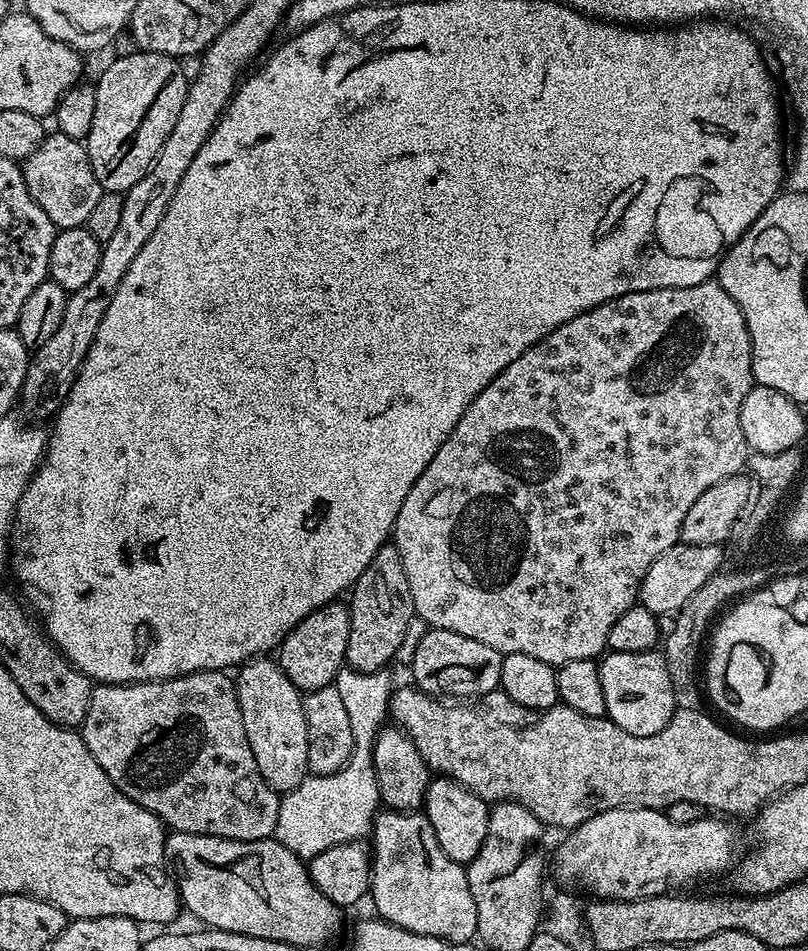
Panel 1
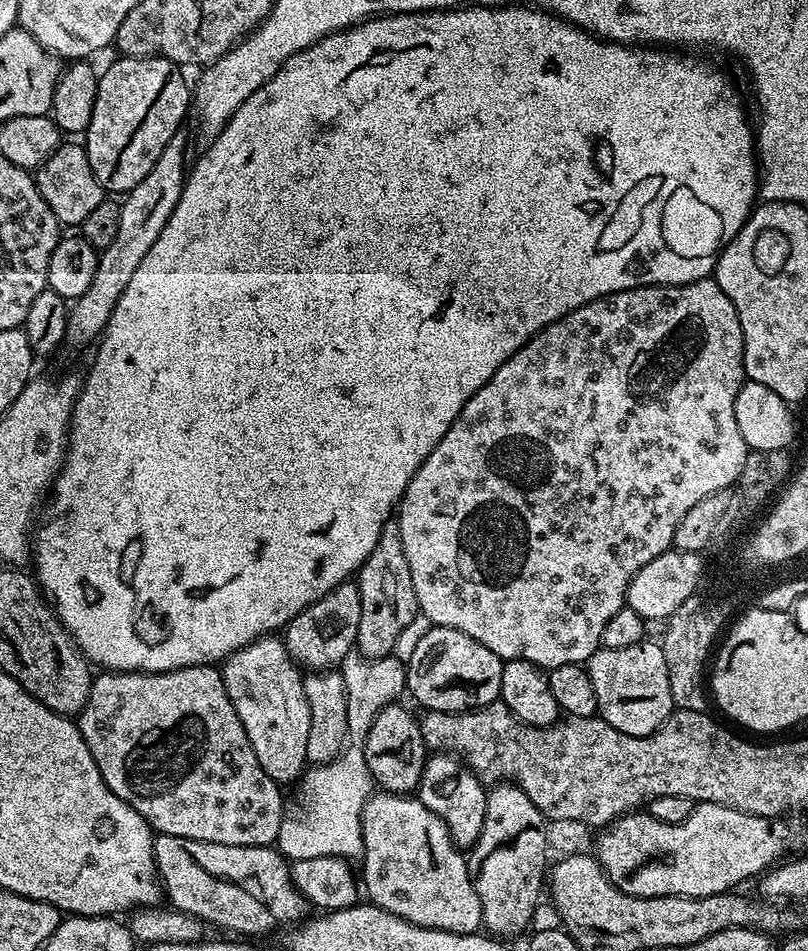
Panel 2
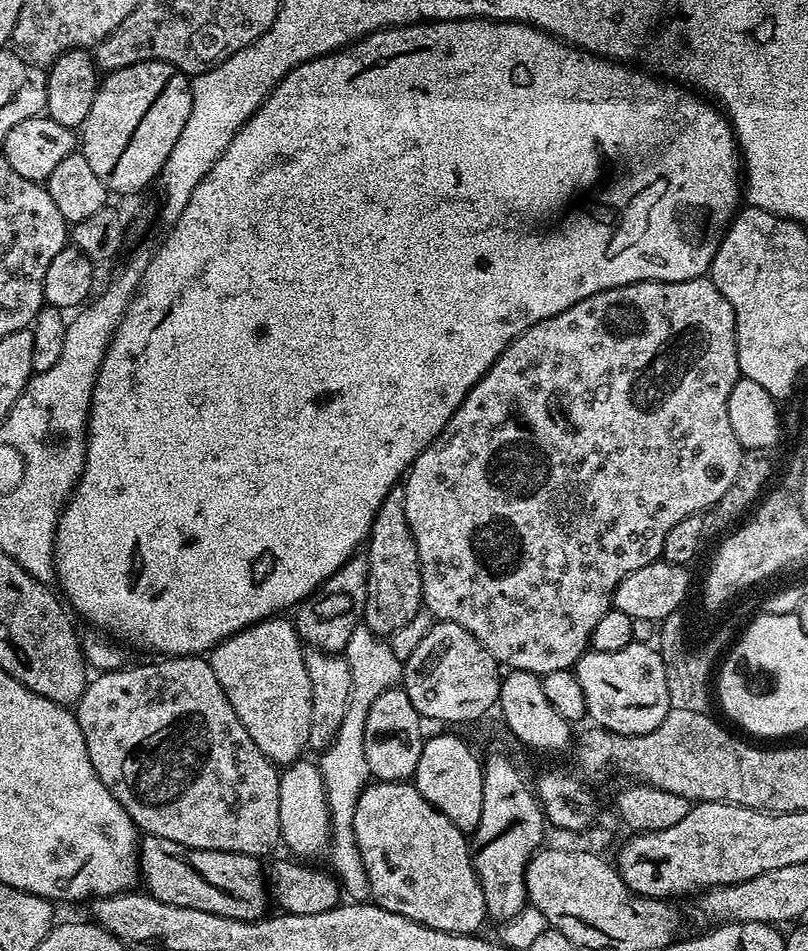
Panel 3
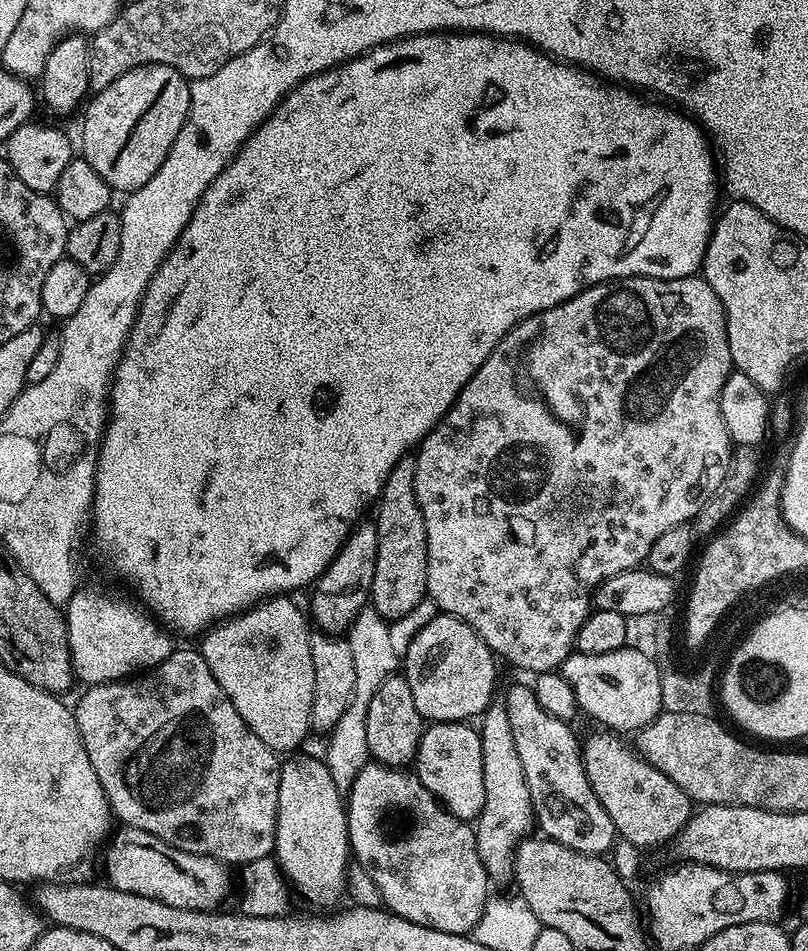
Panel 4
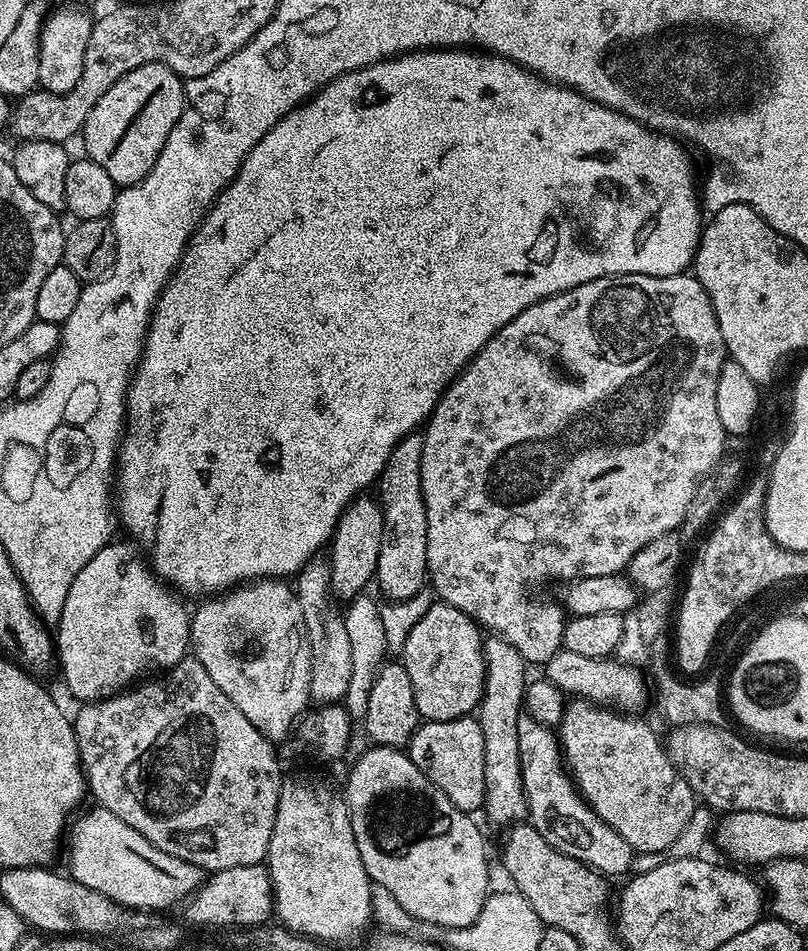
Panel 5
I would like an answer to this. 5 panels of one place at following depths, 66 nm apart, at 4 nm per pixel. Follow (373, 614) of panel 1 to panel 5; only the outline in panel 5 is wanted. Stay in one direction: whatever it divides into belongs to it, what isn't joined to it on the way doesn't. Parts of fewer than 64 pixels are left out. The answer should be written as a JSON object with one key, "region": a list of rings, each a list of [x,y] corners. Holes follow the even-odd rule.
{"region":[[[419,431],[411,432],[394,450],[390,450],[390,458],[386,458],[386,466],[378,481],[380,496],[378,503],[384,521],[382,522],[382,550],[378,550],[378,566],[375,583],[380,584],[381,592],[389,601],[414,598],[418,590],[426,587],[428,580],[428,563],[426,562],[426,506],[422,498],[422,446],[424,437]]]}

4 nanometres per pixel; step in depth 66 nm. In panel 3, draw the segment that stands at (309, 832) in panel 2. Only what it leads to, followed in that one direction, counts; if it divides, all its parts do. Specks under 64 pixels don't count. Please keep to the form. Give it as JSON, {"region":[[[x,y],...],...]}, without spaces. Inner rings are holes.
{"region":[[[359,627],[350,634],[350,642],[346,642],[342,653],[344,661],[350,666],[350,702],[346,706],[346,714],[342,718],[342,726],[338,726],[338,734],[334,742],[319,753],[318,763],[322,782],[326,786],[328,809],[332,819],[330,837],[330,853],[332,852],[331,871],[334,873],[343,895],[352,902],[364,902],[372,895],[368,871],[362,862],[362,854],[358,850],[358,842],[354,838],[354,810],[358,810],[358,798],[362,790],[370,783],[370,773],[366,766],[366,714],[370,714],[370,706],[374,706],[378,694],[386,694],[386,690],[397,687],[404,678],[404,661],[394,654],[391,643],[383,636],[376,636],[366,627]]]}

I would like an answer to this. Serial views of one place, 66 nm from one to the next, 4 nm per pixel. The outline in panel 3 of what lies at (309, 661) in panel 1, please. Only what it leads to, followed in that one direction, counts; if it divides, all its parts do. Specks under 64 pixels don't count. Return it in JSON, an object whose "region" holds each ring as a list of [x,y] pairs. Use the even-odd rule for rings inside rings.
{"region":[[[364,554],[351,556],[322,587],[300,601],[294,612],[296,633],[309,648],[323,652],[343,653],[350,634],[361,627],[368,593],[368,557]]]}

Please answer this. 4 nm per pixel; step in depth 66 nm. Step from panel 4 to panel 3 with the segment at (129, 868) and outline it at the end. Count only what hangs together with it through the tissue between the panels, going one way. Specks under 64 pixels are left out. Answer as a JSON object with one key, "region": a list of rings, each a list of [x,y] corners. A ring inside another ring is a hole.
{"region":[[[145,835],[138,844],[138,863],[147,895],[158,898],[158,902],[239,920],[258,920],[269,911],[266,872],[260,869],[257,857],[222,850],[194,850],[170,842],[170,838]]]}

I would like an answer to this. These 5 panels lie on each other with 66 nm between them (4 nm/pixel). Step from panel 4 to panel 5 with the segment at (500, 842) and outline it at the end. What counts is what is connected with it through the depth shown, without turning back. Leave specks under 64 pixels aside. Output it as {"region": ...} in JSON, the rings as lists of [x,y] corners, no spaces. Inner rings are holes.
{"region":[[[492,634],[484,642],[484,693],[480,699],[478,719],[482,726],[482,742],[486,754],[486,798],[484,799],[483,815],[488,815],[492,824],[504,824],[511,826],[523,821],[528,814],[528,803],[522,786],[522,762],[518,754],[518,718],[524,708],[524,690],[526,687],[526,661],[510,642],[506,642],[501,636]]]}

